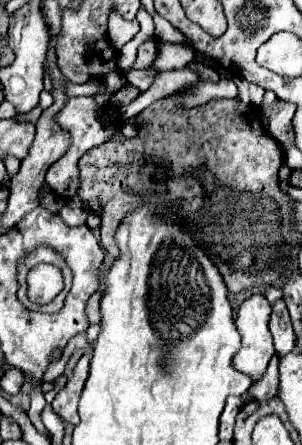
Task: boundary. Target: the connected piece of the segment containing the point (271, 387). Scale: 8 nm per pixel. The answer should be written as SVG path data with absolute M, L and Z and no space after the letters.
M273 356L271 362L269 362L269 368L263 376L263 380L257 380L251 388L249 388L249 394L251 398L257 398L257 400L271 400L275 394L277 394L277 384L279 384L279 356Z

